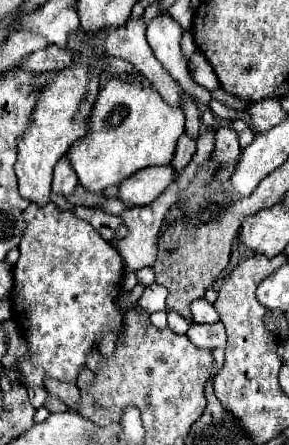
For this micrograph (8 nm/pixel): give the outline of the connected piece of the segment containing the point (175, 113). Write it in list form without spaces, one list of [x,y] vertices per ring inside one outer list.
[[[113,78],[99,90],[87,120],[87,134],[72,145],[67,160],[83,188],[101,192],[109,186],[121,184],[141,168],[169,164],[183,132],[185,114],[181,108],[167,104],[151,86],[129,84]]]

